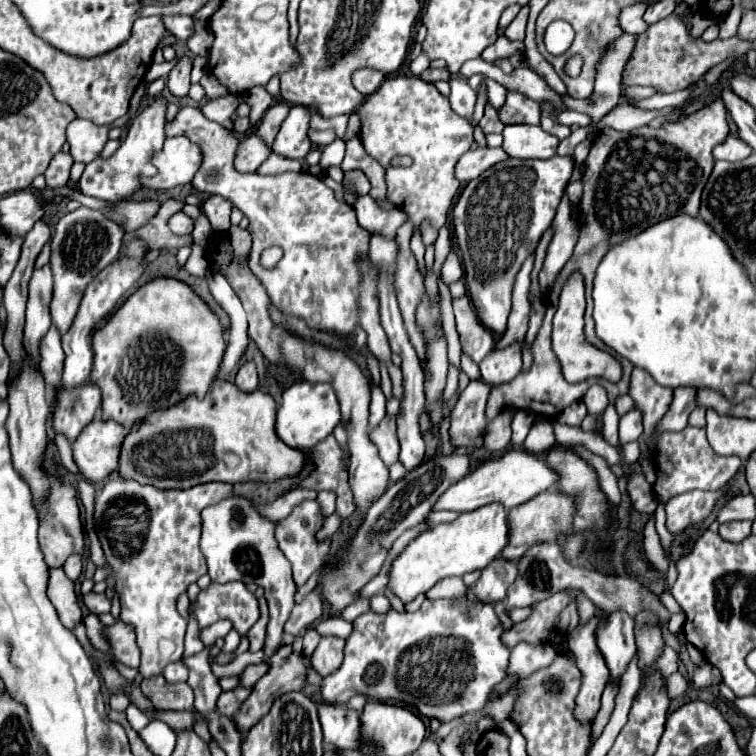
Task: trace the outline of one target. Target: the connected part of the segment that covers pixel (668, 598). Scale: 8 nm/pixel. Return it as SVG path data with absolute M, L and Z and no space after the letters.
M665 591L662 594L658 595L658 598L671 614L680 612L683 613L682 608L678 605L677 601L668 591Z

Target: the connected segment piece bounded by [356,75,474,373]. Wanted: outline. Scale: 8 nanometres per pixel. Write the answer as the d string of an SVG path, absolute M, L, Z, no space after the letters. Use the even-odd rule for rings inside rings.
M390 77L386 79L364 103L356 109L360 117L360 141L370 157L374 157L382 167L386 167L386 185L388 201L406 213L406 223L398 227L396 237L400 239L400 271L396 271L396 295L400 311L404 317L410 343L414 345L420 365L425 373L426 339L422 329L416 325L416 309L426 293L424 279L418 273L416 259L410 251L410 239L416 229L422 229L424 221L430 221L432 227L440 229L446 219L454 195L460 189L460 181L454 175L458 159L470 149L472 125L468 119L452 111L446 97L438 93L432 83L420 81L416 77ZM392 81L398 81L392 87ZM396 155L410 155L410 167L390 167L390 159Z

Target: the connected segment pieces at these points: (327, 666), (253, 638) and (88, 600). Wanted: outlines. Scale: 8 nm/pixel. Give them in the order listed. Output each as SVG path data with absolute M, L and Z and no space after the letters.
M322 637L320 639L318 647L314 649L314 653L310 657L310 665L322 679L332 675L340 667L344 643L346 641L338 639L338 637Z
M260 597L260 619L258 623L252 627L252 631L248 631L248 639L250 639L250 651L260 651L264 647L264 639L266 639L266 623L268 623L268 605L266 599Z
M88 593L84 595L84 605L90 609L90 613L108 613L110 611L110 605L112 605L112 599L106 597L106 593Z

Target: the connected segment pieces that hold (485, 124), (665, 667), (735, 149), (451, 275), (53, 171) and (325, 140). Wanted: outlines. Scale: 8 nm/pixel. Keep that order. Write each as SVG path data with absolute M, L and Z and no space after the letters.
M486 103L486 111L484 117L480 119L480 129L484 133L497 133L501 134L505 125L498 118L498 112L490 103Z
M664 647L662 653L660 653L660 657L658 657L658 661L654 661L654 663L656 663L654 665L656 673L664 673L664 677L668 677L674 671L678 671L678 655L670 647Z
M728 137L722 145L714 149L714 157L724 161L740 161L740 159L746 159L750 153L752 149L742 139L734 139L734 137Z
M452 251L452 253L448 255L448 259L446 259L444 267L442 267L442 281L444 281L446 285L450 285L450 283L454 283L454 281L462 279L462 275L464 275L464 269L462 269L460 257Z
M56 153L44 173L46 177L46 183L50 189L60 189L60 187L66 187L68 185L68 179L70 179L70 167L72 167L74 159L70 153Z
M310 131L310 139L312 139L312 143L324 147L324 145L328 145L328 143L332 143L336 139L336 133L334 131L320 131L320 133Z

